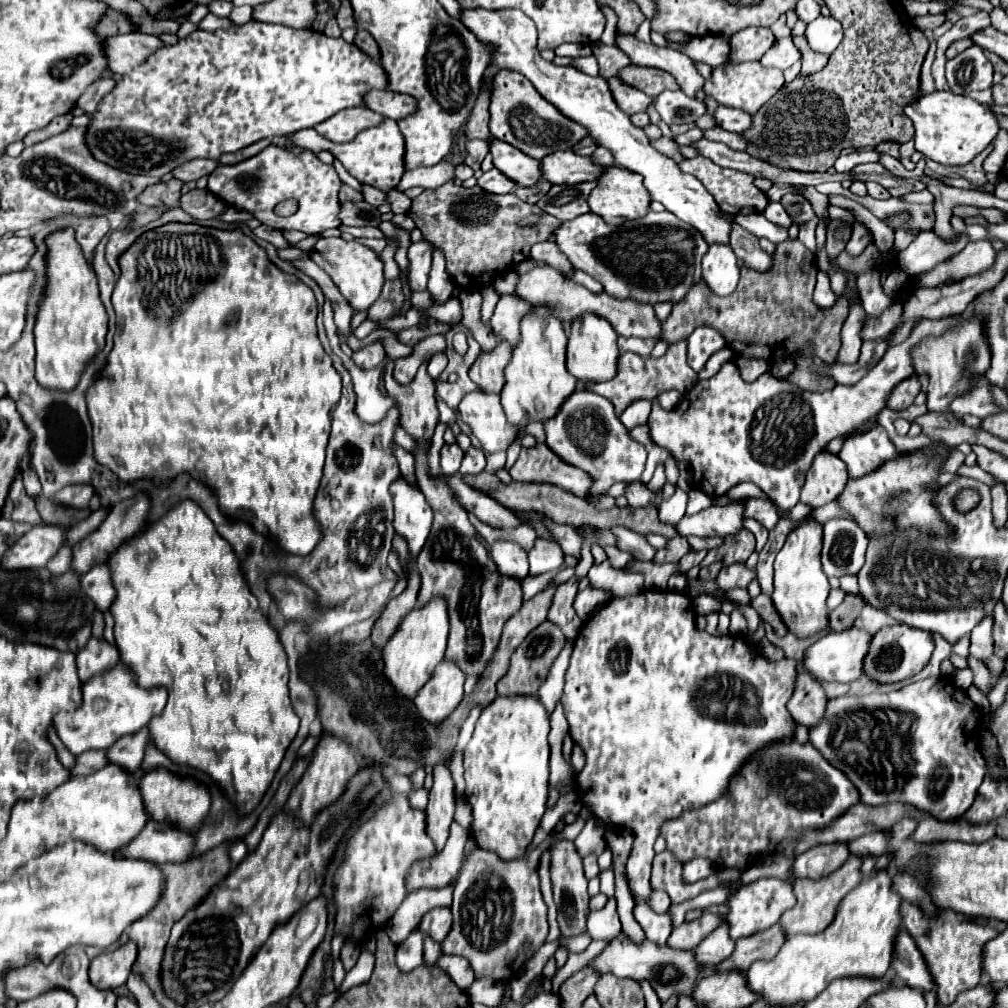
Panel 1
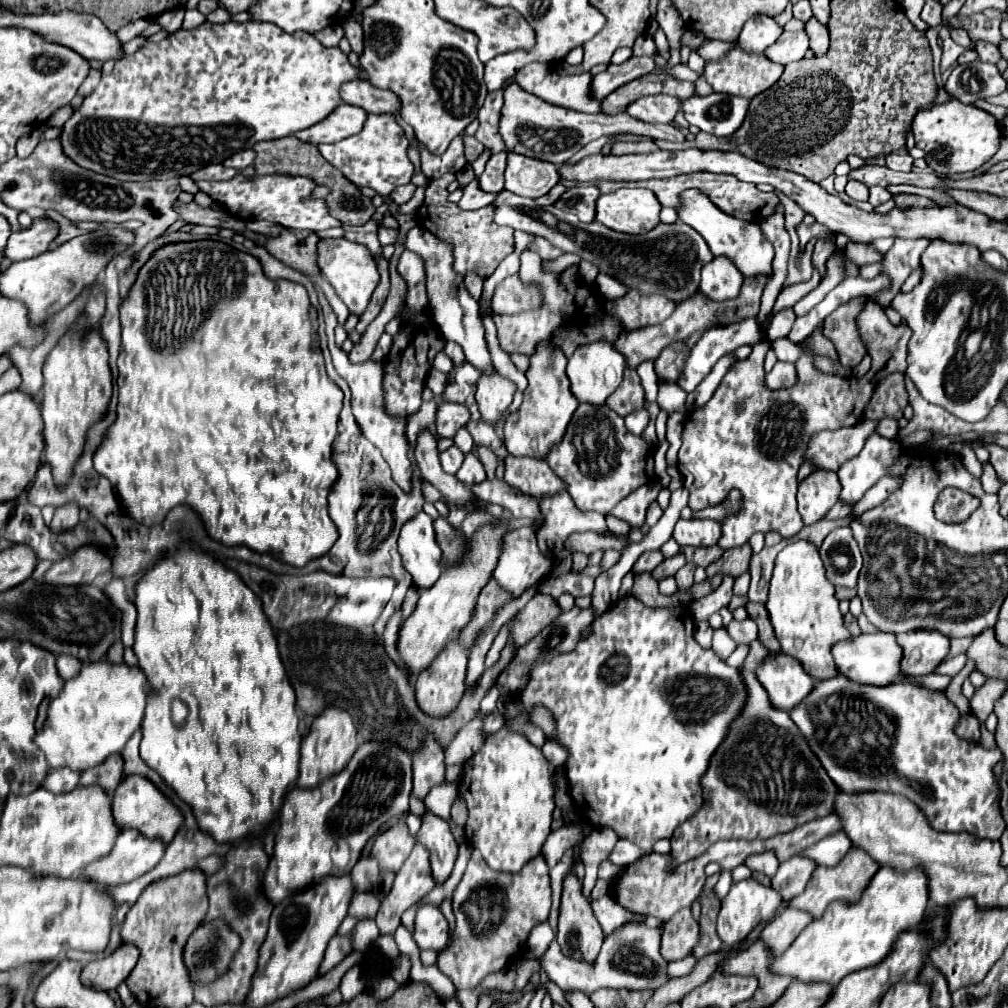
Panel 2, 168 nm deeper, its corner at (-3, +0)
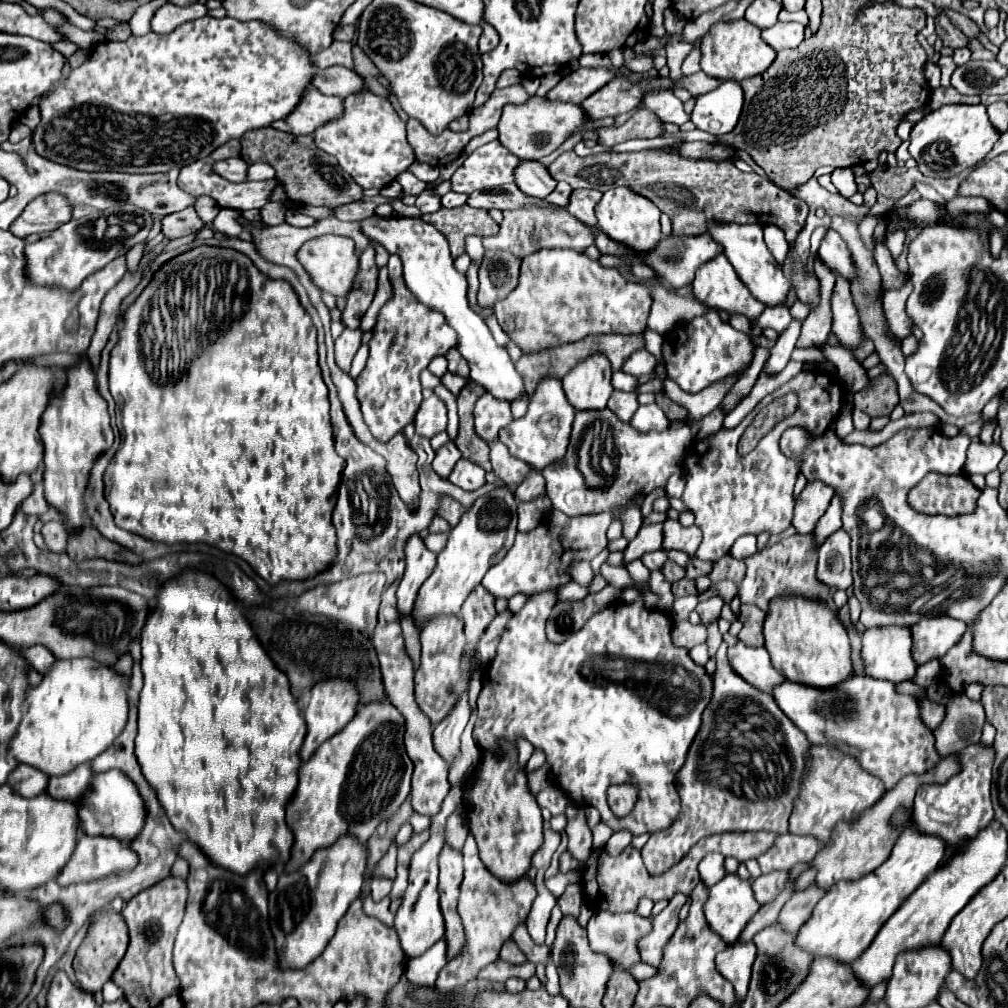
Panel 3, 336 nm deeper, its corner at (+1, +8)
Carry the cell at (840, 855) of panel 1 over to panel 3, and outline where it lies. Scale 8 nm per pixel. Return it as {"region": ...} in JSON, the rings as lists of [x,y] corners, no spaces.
{"region":[[[771,872],[771,874],[763,874],[757,880],[753,880],[751,888],[755,894],[755,900],[765,906],[769,902],[775,900],[775,896],[783,890],[787,880],[787,872]]]}

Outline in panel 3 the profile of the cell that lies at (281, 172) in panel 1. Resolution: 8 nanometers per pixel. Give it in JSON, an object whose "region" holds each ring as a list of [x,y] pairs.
{"region":[[[193,162],[187,164],[179,170],[179,178],[177,178],[177,186],[181,190],[185,190],[191,196],[211,196],[219,208],[233,208],[233,210],[251,210],[251,208],[261,208],[263,204],[269,202],[269,194],[273,190],[273,186],[277,186],[277,180],[271,182],[243,182],[243,184],[231,184],[225,178],[221,178],[219,174],[215,174],[213,164],[211,162]]]}

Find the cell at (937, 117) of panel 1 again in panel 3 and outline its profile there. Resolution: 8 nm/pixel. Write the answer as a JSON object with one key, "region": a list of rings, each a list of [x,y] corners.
{"region":[[[949,104],[949,106],[941,106],[935,112],[929,112],[921,122],[913,126],[909,154],[925,176],[951,178],[983,162],[983,158],[991,152],[999,136],[1001,134],[989,122],[987,110],[983,104],[977,104],[977,106]]]}

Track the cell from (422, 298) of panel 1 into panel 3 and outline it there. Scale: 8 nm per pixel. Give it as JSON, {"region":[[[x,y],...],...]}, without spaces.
{"region":[[[343,330],[343,334],[335,340],[335,362],[341,366],[341,370],[349,370],[351,368],[351,360],[361,344],[361,336],[363,332],[357,330]]]}

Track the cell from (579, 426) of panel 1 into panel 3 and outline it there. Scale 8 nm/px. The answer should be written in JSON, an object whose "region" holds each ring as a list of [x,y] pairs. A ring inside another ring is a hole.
{"region":[[[589,410],[589,412],[577,412],[571,442],[567,448],[567,454],[561,462],[555,462],[547,466],[541,474],[545,478],[545,492],[549,500],[553,502],[555,510],[561,510],[567,516],[579,516],[579,514],[599,514],[599,512],[613,512],[619,516],[623,524],[623,536],[627,540],[635,538],[641,528],[641,510],[637,504],[637,496],[651,494],[657,488],[665,488],[671,474],[681,470],[683,458],[691,446],[691,430],[687,426],[681,428],[669,428],[663,432],[639,432],[631,424],[621,422],[615,418],[611,410]],[[603,428],[611,430],[611,442],[615,450],[615,476],[611,486],[607,488],[587,488],[583,474],[577,468],[577,450],[585,436],[585,430]]]}

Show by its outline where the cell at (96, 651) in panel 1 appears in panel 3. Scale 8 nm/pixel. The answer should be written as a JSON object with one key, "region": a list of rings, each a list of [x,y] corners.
{"region":[[[31,646],[27,650],[19,650],[19,654],[37,672],[45,672],[55,662],[55,656],[47,648],[43,648],[43,646]]]}

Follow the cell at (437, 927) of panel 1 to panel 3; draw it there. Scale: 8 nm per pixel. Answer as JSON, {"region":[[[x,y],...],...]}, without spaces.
{"region":[[[453,786],[449,792],[449,798],[443,802],[443,808],[437,818],[431,820],[431,838],[425,842],[423,848],[419,848],[409,866],[409,886],[401,898],[401,906],[395,914],[395,930],[399,934],[401,950],[407,958],[417,958],[423,952],[427,952],[437,940],[445,934],[443,914],[439,910],[439,892],[437,892],[437,874],[439,874],[439,850],[443,848],[443,828],[447,822],[447,816],[455,812],[455,808],[461,804],[461,788]]]}

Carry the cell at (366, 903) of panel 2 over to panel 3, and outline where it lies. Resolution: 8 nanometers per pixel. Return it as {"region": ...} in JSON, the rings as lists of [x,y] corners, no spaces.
{"region":[[[377,878],[377,880],[373,880],[373,884],[371,884],[371,898],[375,902],[383,900],[385,896],[389,896],[391,886],[393,886],[393,880],[389,880],[389,878]]]}

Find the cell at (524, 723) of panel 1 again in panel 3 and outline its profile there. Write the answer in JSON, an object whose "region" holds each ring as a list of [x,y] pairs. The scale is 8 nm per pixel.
{"region":[[[507,746],[507,756],[503,760],[483,750],[481,764],[477,766],[469,790],[467,820],[477,840],[479,856],[495,878],[501,882],[515,882],[527,874],[533,854],[543,844],[543,818],[535,796],[529,792],[525,770],[517,766],[517,750],[513,746]]]}

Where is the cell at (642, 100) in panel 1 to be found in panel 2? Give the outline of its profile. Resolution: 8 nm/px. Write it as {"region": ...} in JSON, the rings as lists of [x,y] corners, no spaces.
{"region":[[[665,94],[643,96],[631,102],[631,106],[627,106],[629,116],[643,120],[643,122],[663,122],[663,124],[673,122],[677,110],[679,110],[677,98],[665,96]]]}

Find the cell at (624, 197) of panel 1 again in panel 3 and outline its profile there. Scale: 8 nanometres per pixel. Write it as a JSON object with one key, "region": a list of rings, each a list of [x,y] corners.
{"region":[[[619,186],[619,188],[613,188],[613,190],[607,190],[601,198],[601,202],[597,204],[595,208],[595,214],[597,214],[597,220],[599,220],[599,226],[601,230],[613,238],[615,242],[623,244],[627,250],[631,250],[633,254],[647,254],[647,252],[653,252],[655,250],[655,244],[659,244],[659,240],[663,238],[661,234],[661,226],[659,226],[659,208],[649,202],[647,198],[631,192],[629,188],[625,186]]]}

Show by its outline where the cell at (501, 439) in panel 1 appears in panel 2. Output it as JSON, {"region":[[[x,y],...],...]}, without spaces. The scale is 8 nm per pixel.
{"region":[[[443,402],[437,410],[437,434],[449,438],[455,436],[455,432],[469,422],[469,416],[471,412],[467,410],[467,406]]]}

